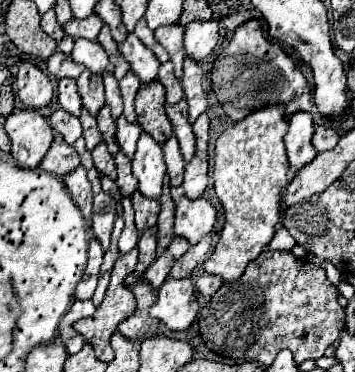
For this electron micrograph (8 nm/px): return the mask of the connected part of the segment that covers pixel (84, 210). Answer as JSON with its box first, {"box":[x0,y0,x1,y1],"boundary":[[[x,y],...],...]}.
{"box":[63,166,93,220],"boundary":[[[77,166],[73,172],[69,172],[63,182],[67,184],[73,200],[77,202],[81,214],[85,216],[85,220],[91,220],[91,202],[93,202],[93,192],[91,192],[91,184],[87,180],[87,170],[83,166]]]}

